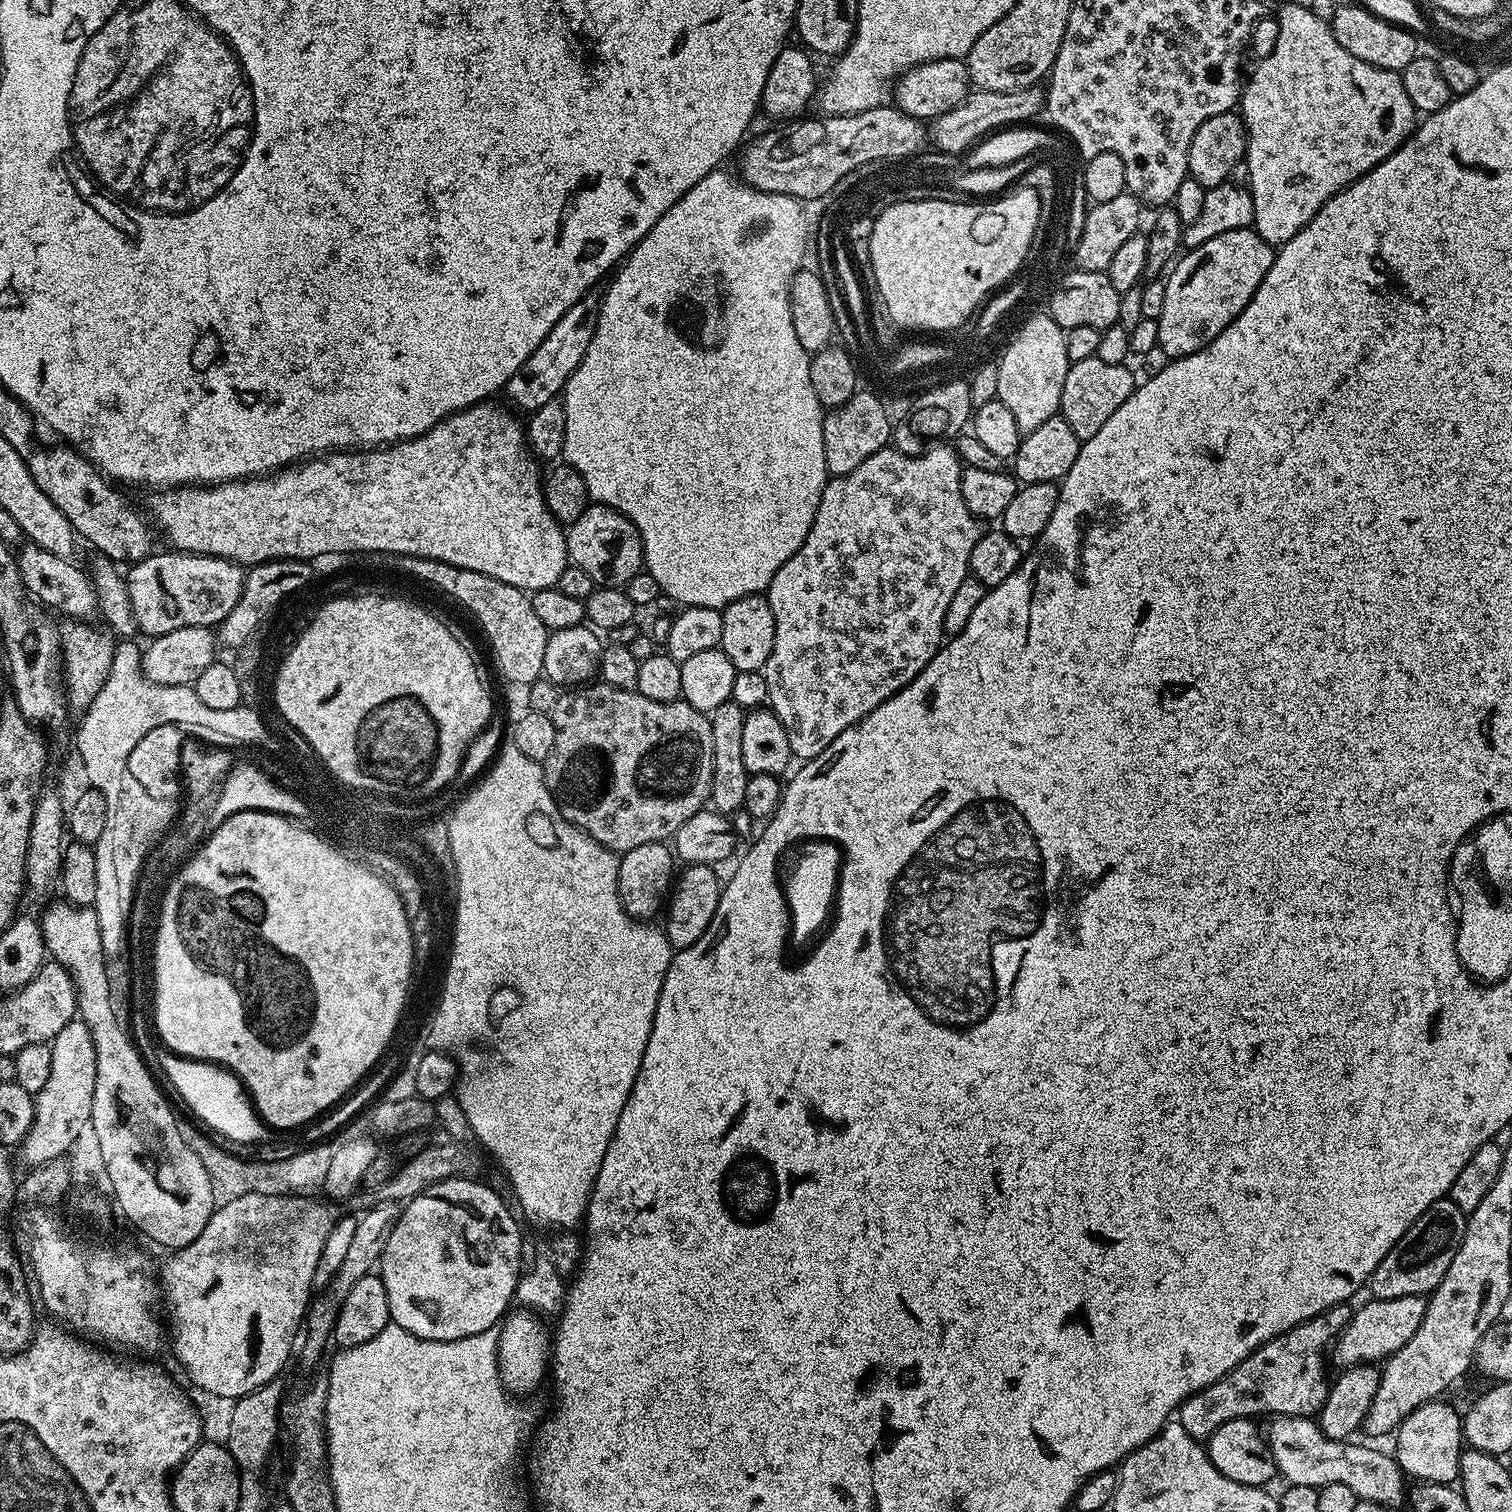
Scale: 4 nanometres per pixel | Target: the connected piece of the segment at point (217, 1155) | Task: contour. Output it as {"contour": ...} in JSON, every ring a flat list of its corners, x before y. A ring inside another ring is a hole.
{"contour":[[184,1118,177,1119,176,1129,182,1137,182,1142,190,1146,198,1158,202,1160,202,1166,206,1167,208,1177,211,1178,212,1199,215,1203,221,1204,234,1198,242,1197,248,1193,270,1194,271,1196,300,1196,311,1195,323,1187,326,1173,330,1168,331,1147,326,1144,316,1146,316,1150,304,1150,298,1154,288,1156,280,1161,278,1160,244,1160,232,1156,222,1148,217,1146,206,1137,202,1136,202,1131,195,1123,190,1124]]}

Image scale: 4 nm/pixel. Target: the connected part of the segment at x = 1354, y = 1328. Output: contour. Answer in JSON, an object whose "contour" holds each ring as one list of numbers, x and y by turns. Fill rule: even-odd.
{"contour":[[1422,1296,1390,1298,1389,1300,1369,1299,1369,1304,1357,1307,1352,1314,1348,1327,1340,1333,1331,1345,1330,1360,1333,1365,1340,1364,1341,1369,1353,1367,1357,1362,1383,1362,1398,1351,1422,1326,1422,1318,1428,1309,1428,1301]]}

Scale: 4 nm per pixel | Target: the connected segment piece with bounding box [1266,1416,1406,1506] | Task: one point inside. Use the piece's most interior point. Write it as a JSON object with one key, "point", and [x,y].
{"point":[1296,1442]}

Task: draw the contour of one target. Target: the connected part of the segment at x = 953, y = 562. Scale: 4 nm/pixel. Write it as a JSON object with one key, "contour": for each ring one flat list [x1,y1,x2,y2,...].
{"contour":[[889,446,878,450,878,454,870,454,870,458,866,458,862,466,850,470,850,474,831,477,822,490,822,502,810,526,810,534,806,534,806,542,802,542,799,550,780,567,778,574,774,574,770,582,766,595,770,610,774,610,774,650,770,650,770,658,764,663,762,671,766,678,768,704,778,722,782,722,786,738,790,738,792,755,802,761,812,760,822,754,822,750,826,750,826,746,830,746,830,742,834,742,834,738,838,738,842,730,857,724,870,710,907,686,942,647,946,636,946,606,950,606,954,590,958,590,958,586,969,579,970,550,974,550,974,542,978,542,982,531,981,521,969,510,962,498,962,461,951,447,944,447,948,446,932,446,929,447,932,448,929,452,921,451,915,456,908,456,899,452,895,446]]}

